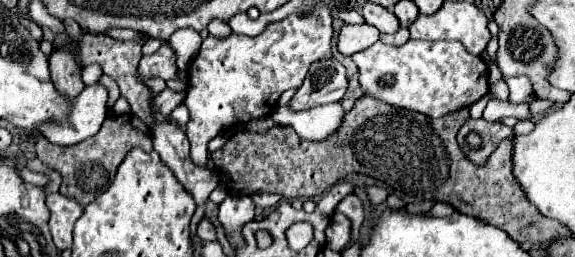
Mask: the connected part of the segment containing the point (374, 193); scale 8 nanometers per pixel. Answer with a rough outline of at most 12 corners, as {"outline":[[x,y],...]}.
{"outline":[[379,186],[367,188],[371,204],[383,204],[391,190]]}

